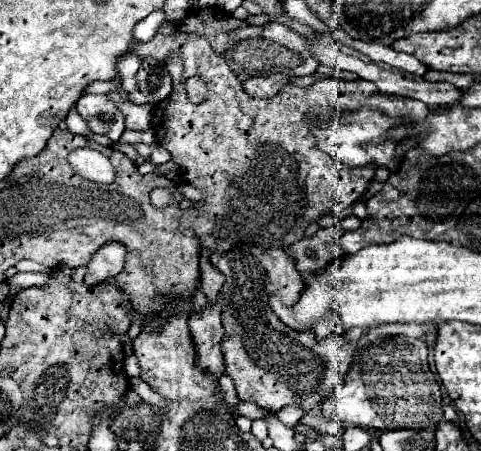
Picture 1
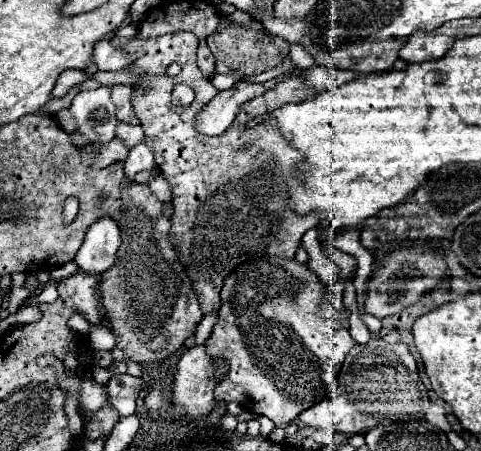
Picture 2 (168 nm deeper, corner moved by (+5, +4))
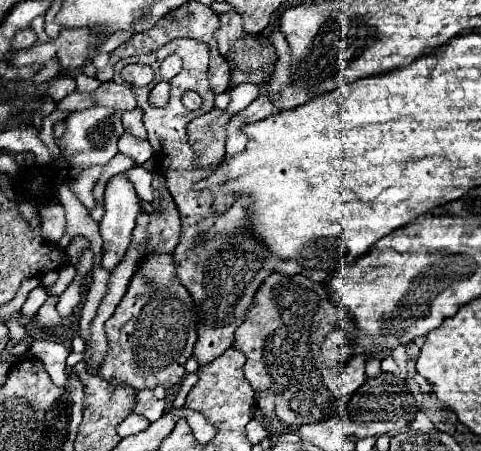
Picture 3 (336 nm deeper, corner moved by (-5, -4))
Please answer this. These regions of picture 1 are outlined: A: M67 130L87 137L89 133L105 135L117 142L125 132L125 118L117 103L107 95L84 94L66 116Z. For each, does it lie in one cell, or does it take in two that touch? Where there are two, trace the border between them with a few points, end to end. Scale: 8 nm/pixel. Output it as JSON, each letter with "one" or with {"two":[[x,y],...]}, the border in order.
{"A":{"two":[[75,107],[79,116],[91,130]]}}

